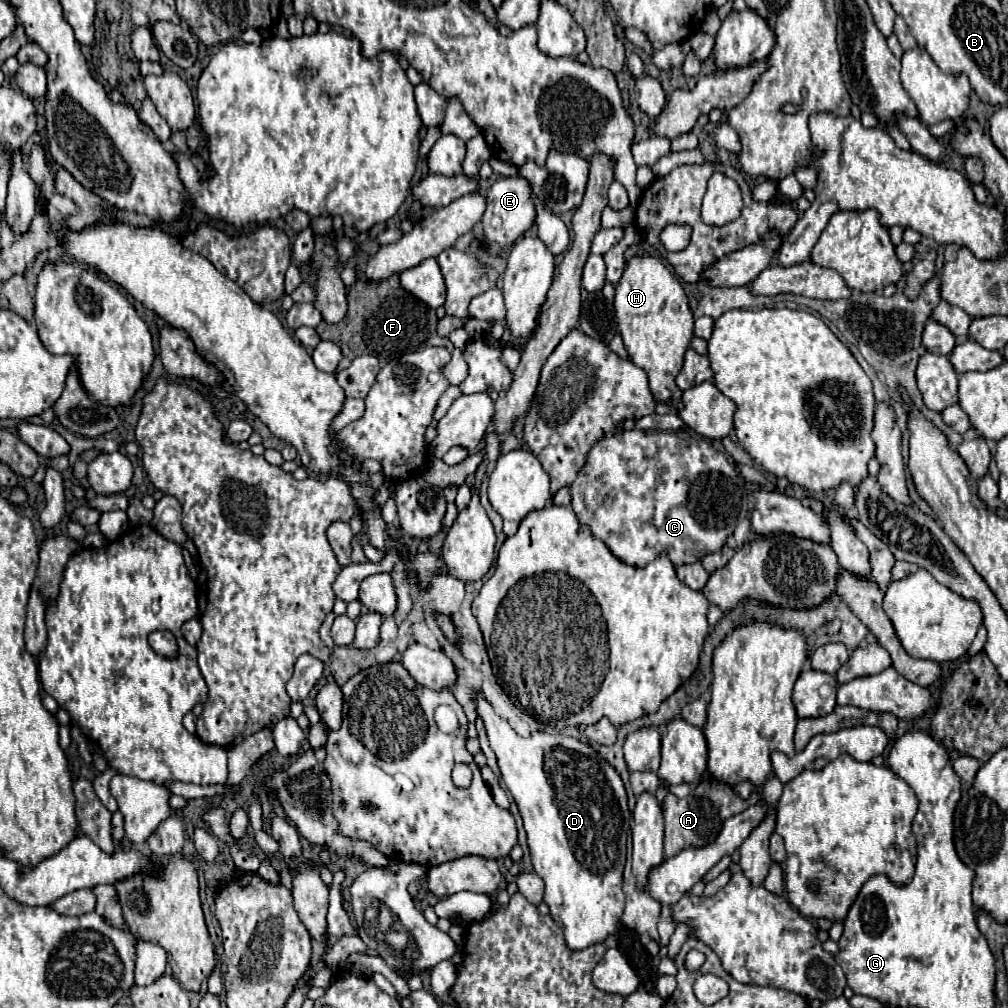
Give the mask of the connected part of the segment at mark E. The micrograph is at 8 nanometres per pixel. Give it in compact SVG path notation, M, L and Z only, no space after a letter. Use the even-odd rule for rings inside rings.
M500 177L490 191L486 193L488 197L488 207L482 217L484 225L484 235L488 237L490 243L498 243L500 247L510 247L516 239L520 239L532 225L534 225L534 203L530 199L530 185L522 177Z

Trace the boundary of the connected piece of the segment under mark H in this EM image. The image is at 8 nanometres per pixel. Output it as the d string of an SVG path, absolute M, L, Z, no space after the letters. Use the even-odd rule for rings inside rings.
M650 255L632 257L616 287L614 311L630 361L648 373L650 391L656 403L670 403L674 411L680 411L684 407L682 391L678 389L674 377L682 369L684 353L694 337L694 315L680 281L676 281L660 259Z

